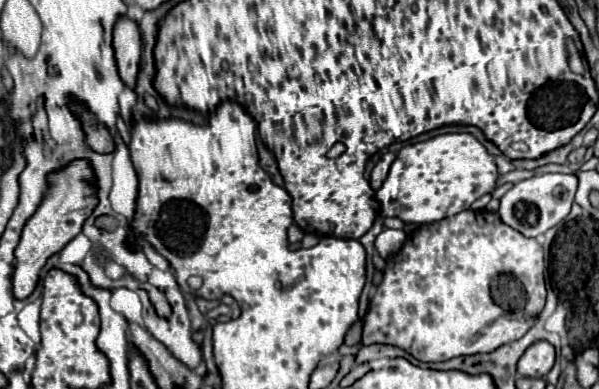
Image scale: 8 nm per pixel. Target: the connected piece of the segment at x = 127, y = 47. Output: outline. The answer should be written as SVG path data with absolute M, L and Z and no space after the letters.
M119 16L113 28L113 52L117 60L117 72L125 86L135 88L135 76L141 60L141 32L135 20Z

